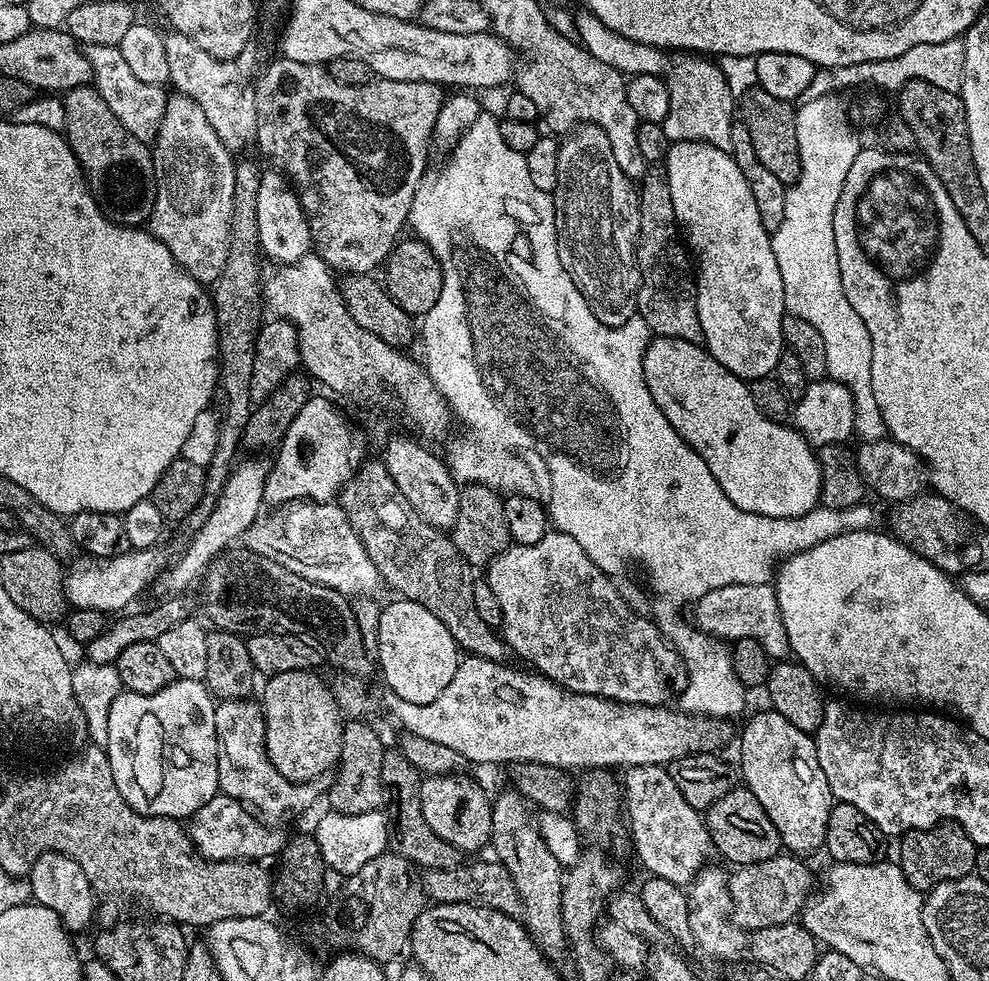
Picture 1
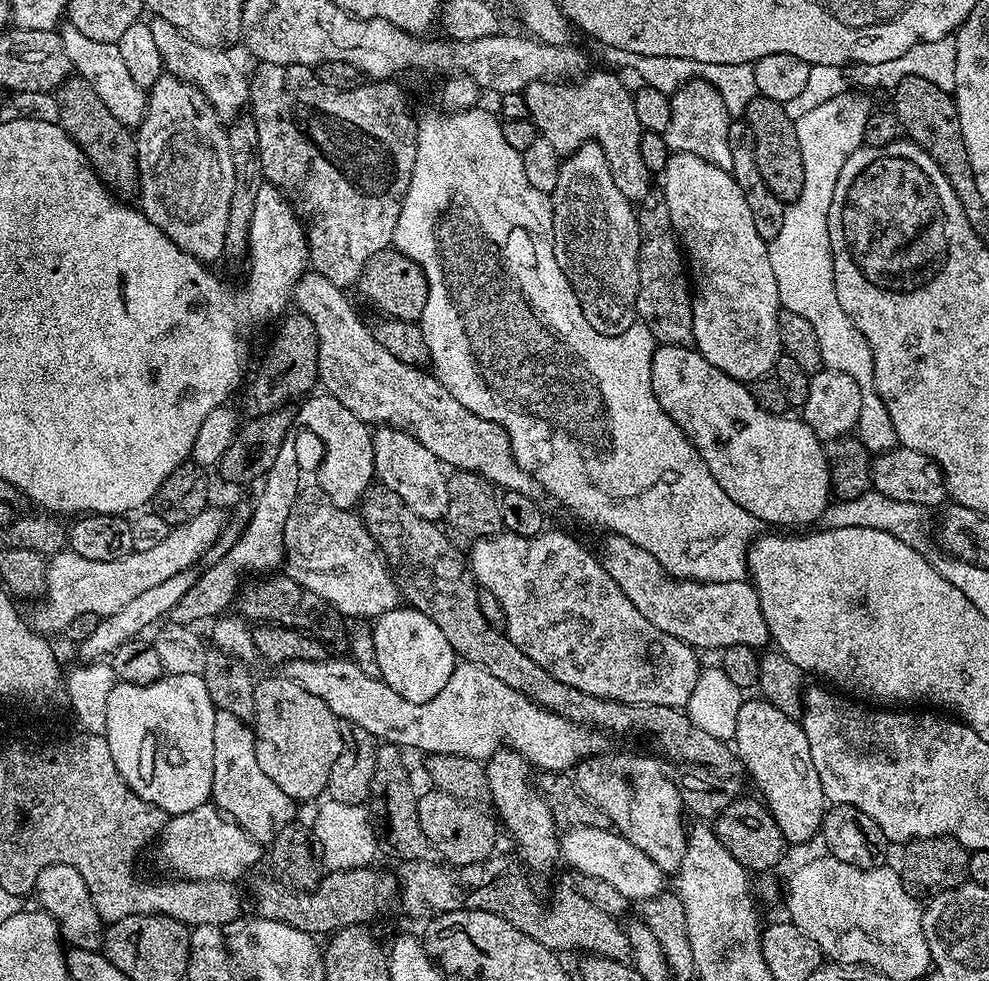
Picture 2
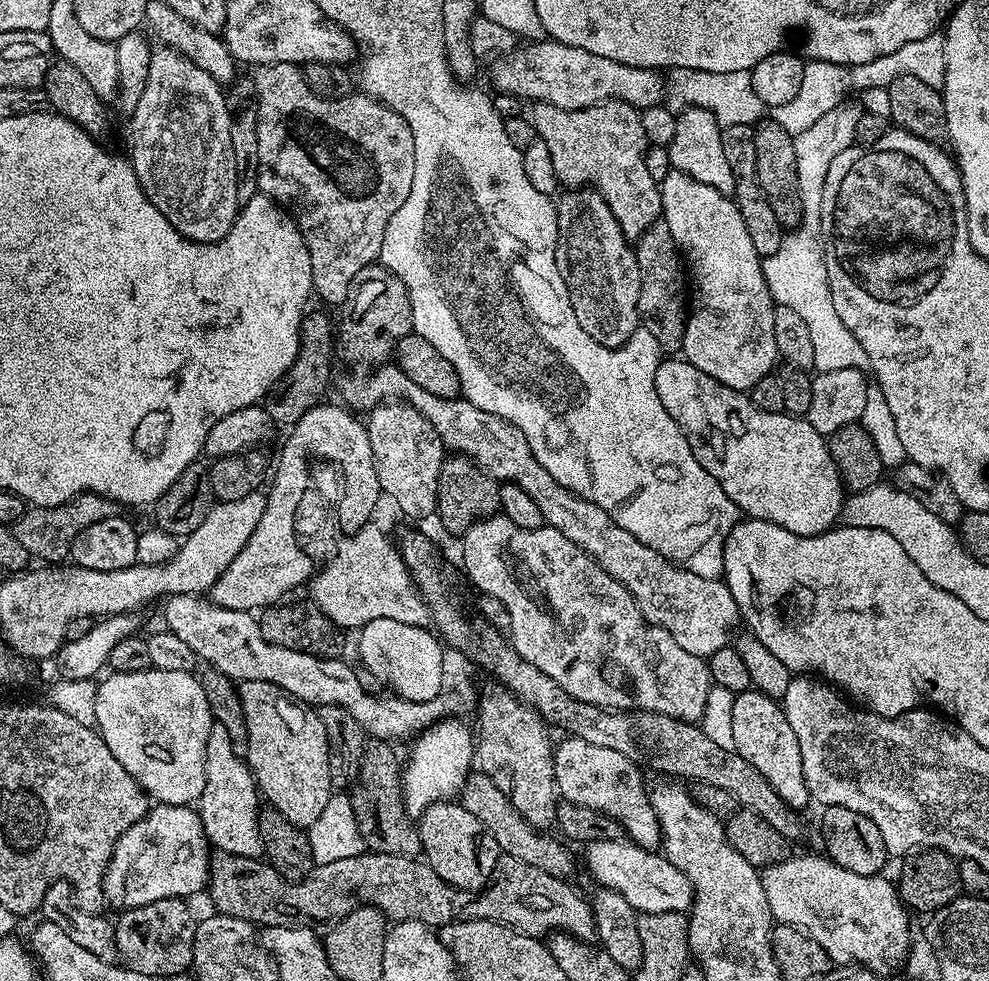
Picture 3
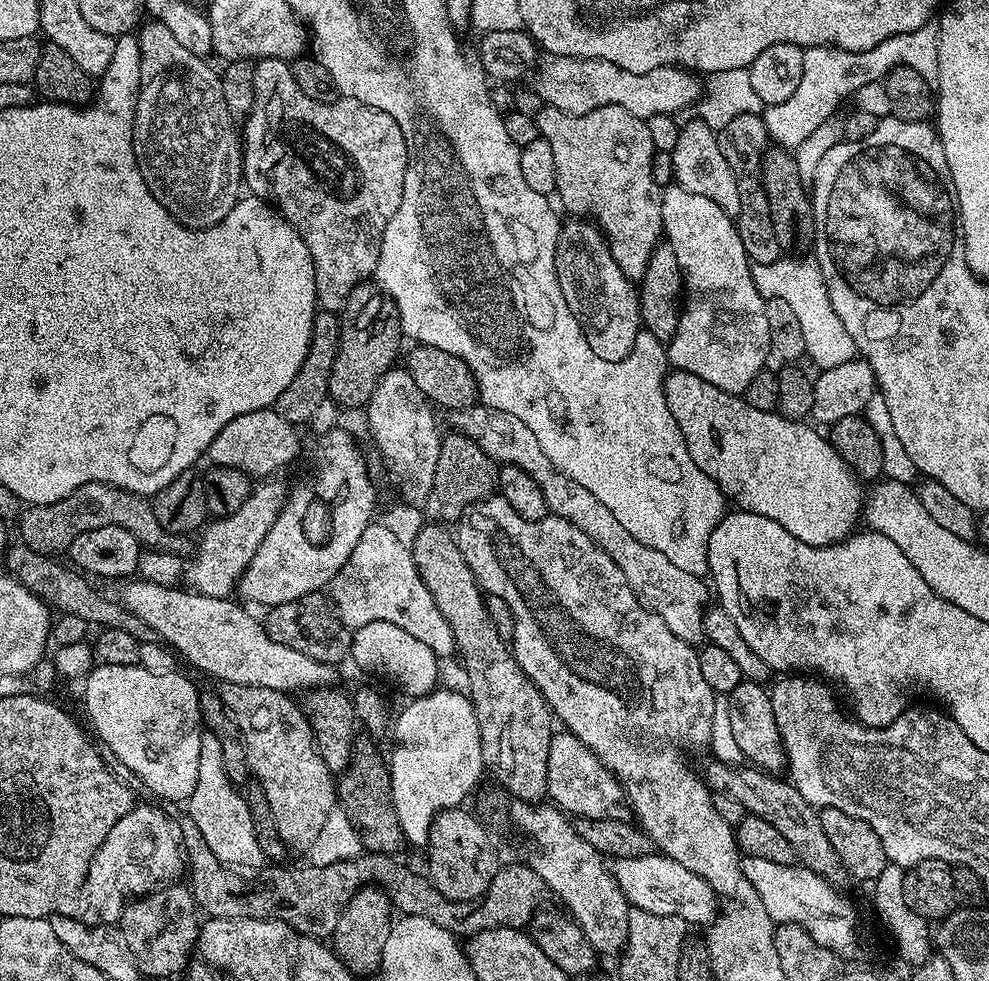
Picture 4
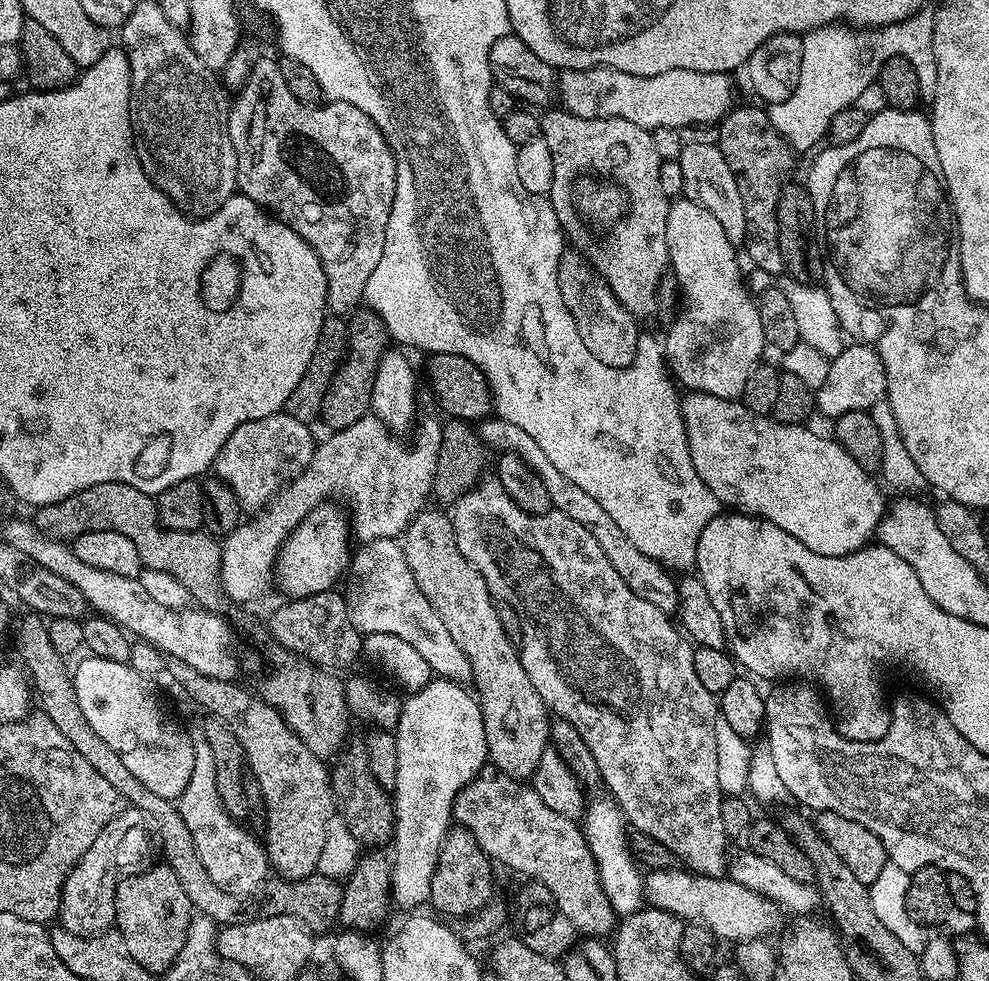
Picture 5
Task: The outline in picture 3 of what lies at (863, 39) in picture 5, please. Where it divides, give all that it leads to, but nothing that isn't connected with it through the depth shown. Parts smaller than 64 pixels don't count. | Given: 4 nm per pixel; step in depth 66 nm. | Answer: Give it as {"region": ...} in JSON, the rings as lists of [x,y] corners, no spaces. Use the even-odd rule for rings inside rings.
{"region":[[[924,40],[906,42],[894,54],[886,54],[877,60],[871,60],[865,64],[835,64],[834,62],[822,62],[821,60],[808,60],[802,70],[802,83],[798,94],[790,98],[790,102],[782,102],[782,106],[771,109],[770,116],[782,126],[794,138],[799,136],[802,130],[808,130],[822,114],[834,110],[834,106],[845,103],[848,96],[859,94],[865,88],[887,88],[894,78],[902,74],[914,74],[920,72],[920,60],[924,60]]]}

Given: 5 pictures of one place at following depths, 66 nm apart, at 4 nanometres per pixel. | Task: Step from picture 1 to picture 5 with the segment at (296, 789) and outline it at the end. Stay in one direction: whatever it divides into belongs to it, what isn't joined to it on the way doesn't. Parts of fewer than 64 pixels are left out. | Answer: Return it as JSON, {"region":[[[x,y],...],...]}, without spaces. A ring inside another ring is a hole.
{"region":[[[203,738],[194,743],[194,768],[190,770],[186,790],[182,790],[178,798],[178,807],[182,822],[186,822],[186,830],[190,830],[194,840],[194,850],[202,860],[202,866],[206,866],[206,874],[210,874],[222,890],[244,898],[255,893],[269,879],[270,865],[264,844],[259,839],[255,840],[243,823],[233,820],[219,800],[213,755]]]}

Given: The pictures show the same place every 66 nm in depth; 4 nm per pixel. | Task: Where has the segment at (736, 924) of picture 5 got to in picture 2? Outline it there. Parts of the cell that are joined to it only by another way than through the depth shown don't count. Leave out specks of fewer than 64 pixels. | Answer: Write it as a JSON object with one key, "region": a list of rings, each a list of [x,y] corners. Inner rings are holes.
{"region":[[[569,828],[559,835],[559,857],[569,864],[569,869],[602,879],[614,886],[629,902],[643,902],[665,891],[666,874],[638,846],[634,846],[615,830],[602,828]]]}

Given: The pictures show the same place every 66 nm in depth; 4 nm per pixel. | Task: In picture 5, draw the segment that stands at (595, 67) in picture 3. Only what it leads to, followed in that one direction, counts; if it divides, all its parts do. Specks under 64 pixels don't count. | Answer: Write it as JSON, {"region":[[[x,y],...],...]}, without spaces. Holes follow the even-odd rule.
{"region":[[[613,68],[564,70],[558,76],[558,100],[563,111],[573,112],[578,118],[626,118],[634,126],[649,130],[672,127],[686,130],[691,124],[712,124],[724,119],[733,107],[732,79],[727,72],[699,72],[698,70],[666,70],[649,76],[626,74]]]}

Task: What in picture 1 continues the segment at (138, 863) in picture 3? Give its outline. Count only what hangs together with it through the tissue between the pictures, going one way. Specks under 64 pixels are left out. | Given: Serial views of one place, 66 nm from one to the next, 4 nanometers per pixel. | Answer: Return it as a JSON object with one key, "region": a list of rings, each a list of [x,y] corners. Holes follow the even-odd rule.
{"region":[[[217,794],[187,821],[186,831],[192,839],[192,847],[205,860],[263,861],[263,856],[275,857],[284,848],[285,833],[265,826],[239,800]]]}

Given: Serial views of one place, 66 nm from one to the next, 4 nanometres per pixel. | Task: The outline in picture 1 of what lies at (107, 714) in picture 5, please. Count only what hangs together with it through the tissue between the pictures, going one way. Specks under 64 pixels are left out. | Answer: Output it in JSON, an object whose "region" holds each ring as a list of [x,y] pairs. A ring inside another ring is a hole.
{"region":[[[176,678],[154,694],[124,690],[114,698],[109,712],[108,761],[110,770],[114,770],[114,786],[118,786],[118,794],[122,794],[122,798],[126,798],[126,802],[138,810],[138,814],[183,821],[202,810],[202,806],[206,806],[206,802],[220,792],[215,713],[213,695],[198,680]]]}

